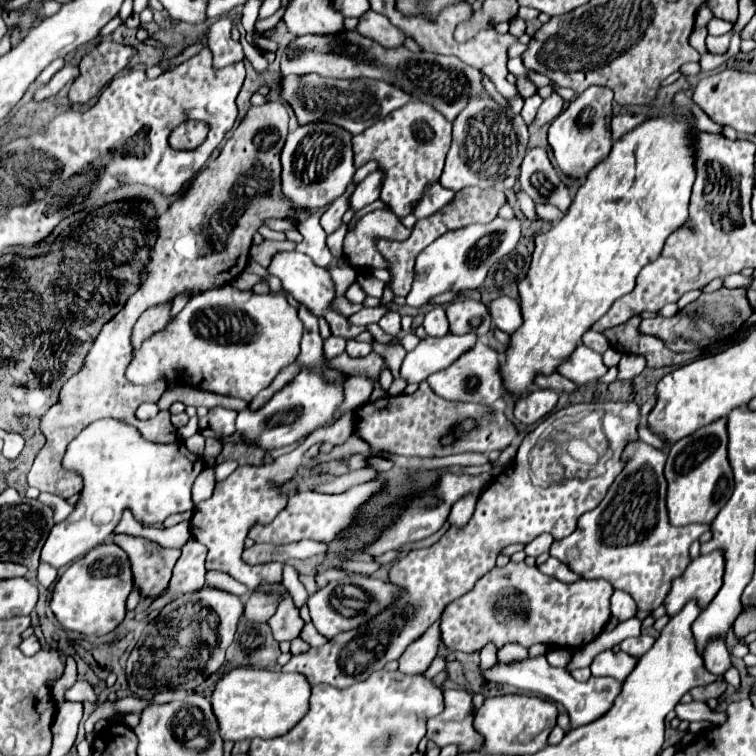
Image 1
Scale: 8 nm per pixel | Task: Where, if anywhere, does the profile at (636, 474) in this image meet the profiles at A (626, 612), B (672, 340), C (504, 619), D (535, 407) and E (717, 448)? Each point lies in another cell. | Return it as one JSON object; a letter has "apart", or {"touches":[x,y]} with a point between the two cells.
{"A":{"touches":[629,595]},"B":"apart","C":{"touches":[600,578]},"D":"apart","E":{"touches":[666,502]}}

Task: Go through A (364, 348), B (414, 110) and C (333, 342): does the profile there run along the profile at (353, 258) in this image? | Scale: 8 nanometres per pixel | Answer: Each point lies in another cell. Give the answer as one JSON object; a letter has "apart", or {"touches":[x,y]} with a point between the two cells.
{"A":"apart","B":{"touches":[394,212]},"C":"apart"}

